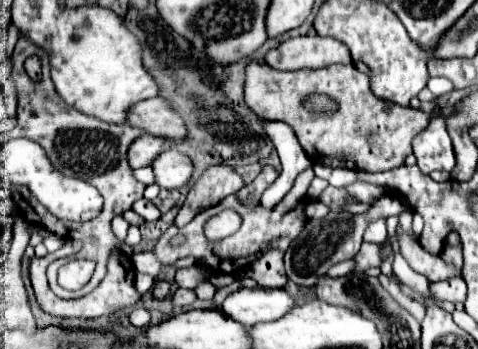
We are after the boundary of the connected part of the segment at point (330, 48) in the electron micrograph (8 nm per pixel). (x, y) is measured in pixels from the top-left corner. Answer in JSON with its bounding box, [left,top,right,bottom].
[266,36,350,70]

